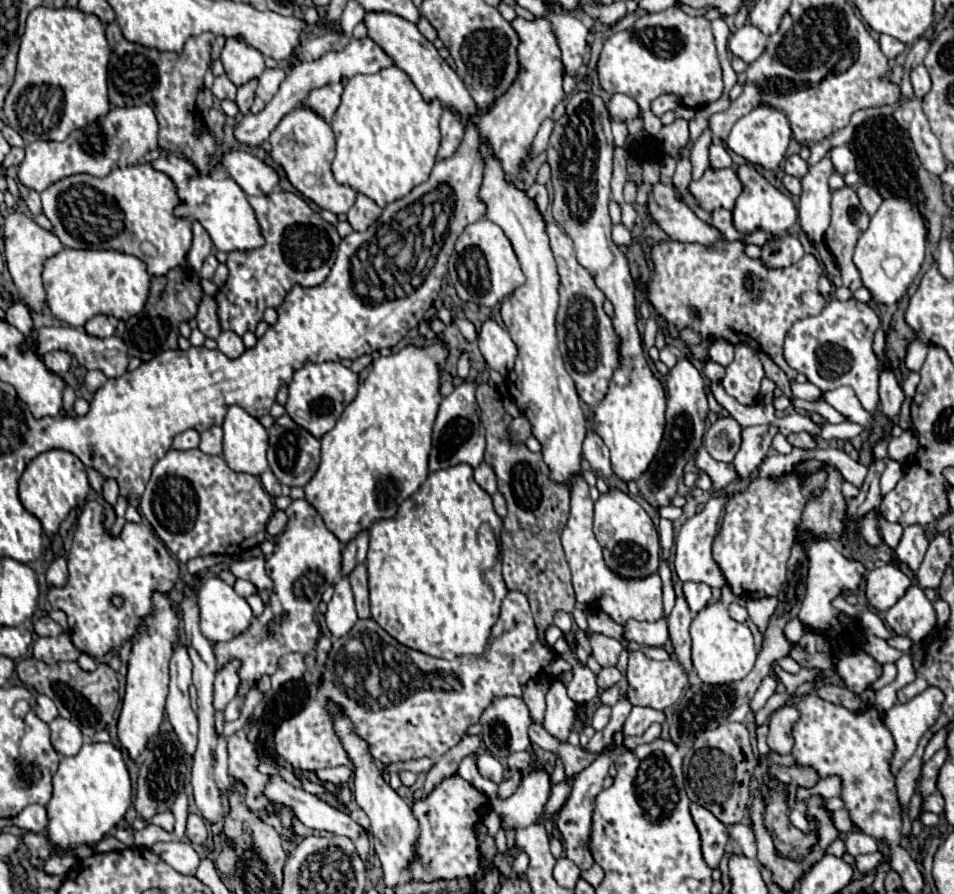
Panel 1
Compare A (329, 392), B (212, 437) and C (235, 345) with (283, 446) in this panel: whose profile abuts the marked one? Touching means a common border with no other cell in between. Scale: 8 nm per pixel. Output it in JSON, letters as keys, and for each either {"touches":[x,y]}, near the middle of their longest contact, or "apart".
{"A":{"touches":[302,427]},"B":"apart","C":"apart"}

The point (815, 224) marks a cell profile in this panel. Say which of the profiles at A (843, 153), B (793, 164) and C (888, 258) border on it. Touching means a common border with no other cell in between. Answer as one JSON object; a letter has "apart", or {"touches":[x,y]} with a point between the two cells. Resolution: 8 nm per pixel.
{"A":{"touches":[832,164]},"B":{"touches":[805,173]},"C":"apart"}

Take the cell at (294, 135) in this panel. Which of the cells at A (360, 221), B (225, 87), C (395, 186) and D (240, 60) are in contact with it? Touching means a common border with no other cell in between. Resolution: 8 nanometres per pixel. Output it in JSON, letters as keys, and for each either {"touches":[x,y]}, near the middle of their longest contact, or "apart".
{"A":{"touches":[352,205]},"B":"apart","C":{"touches":[331,165]},"D":"apart"}

